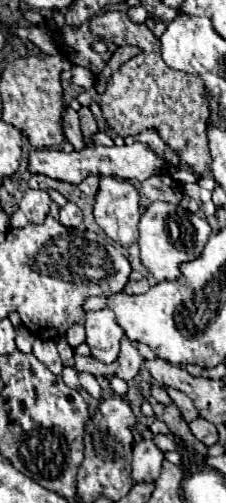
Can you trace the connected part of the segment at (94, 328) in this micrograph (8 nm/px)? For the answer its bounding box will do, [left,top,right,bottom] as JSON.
[85,308,125,364]

